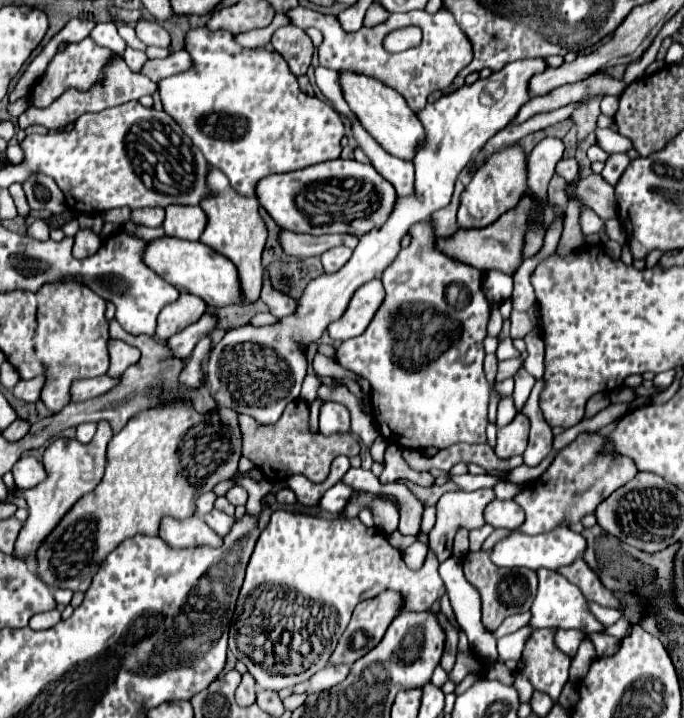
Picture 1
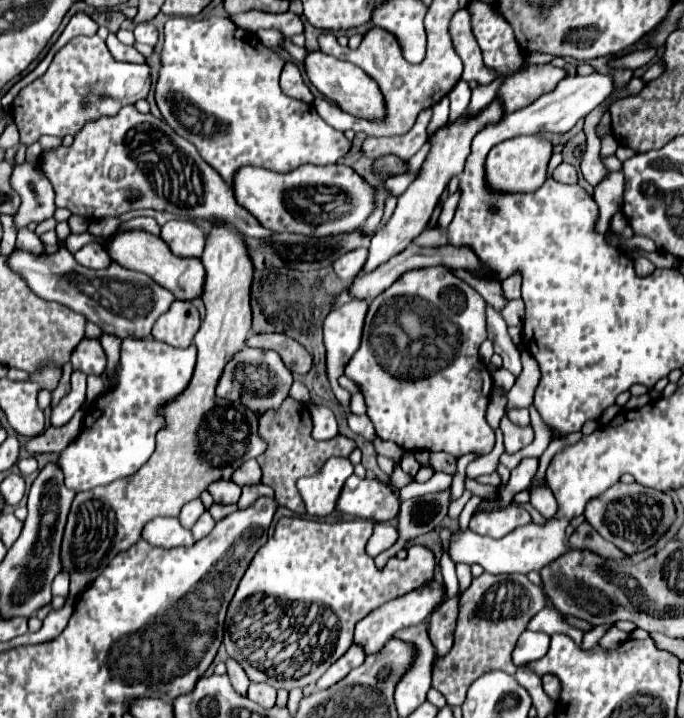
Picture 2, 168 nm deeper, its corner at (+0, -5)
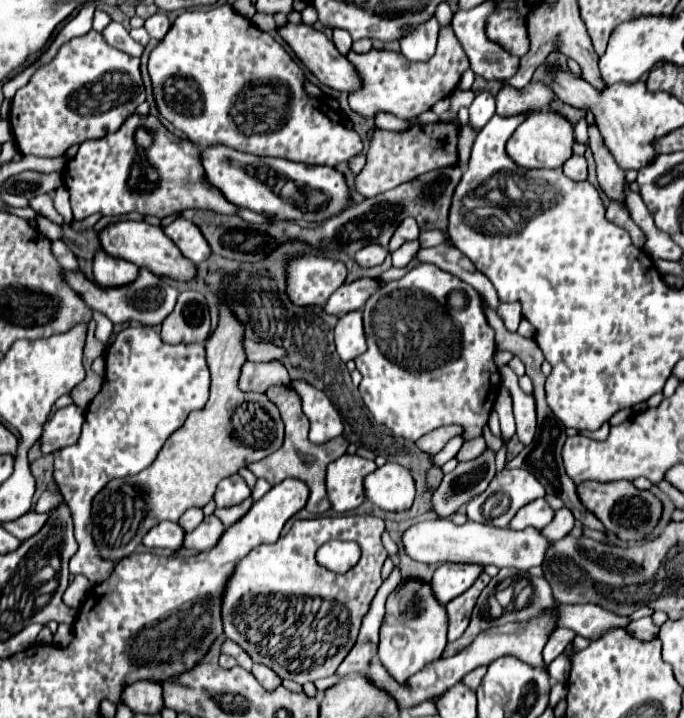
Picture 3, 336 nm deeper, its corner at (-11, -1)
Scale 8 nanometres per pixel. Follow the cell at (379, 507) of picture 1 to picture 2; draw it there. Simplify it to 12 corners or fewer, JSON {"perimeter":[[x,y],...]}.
{"perimeter":[[353,474],[337,510],[389,522],[399,500],[389,484]]}

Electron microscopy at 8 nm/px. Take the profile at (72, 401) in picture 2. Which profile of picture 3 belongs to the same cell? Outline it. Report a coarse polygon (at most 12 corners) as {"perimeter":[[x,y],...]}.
{"perimeter":[[56,410],[44,424],[42,454],[80,438],[84,410]]}

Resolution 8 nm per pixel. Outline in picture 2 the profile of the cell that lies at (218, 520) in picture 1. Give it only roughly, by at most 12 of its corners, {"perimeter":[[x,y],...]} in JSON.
{"perimeter":[[209,512],[193,524],[191,534],[201,540],[213,530],[215,520]]}

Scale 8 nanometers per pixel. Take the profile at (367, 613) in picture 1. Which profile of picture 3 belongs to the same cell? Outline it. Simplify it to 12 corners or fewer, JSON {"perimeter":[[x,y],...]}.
{"perimeter":[[440,564],[432,594],[444,606],[466,592],[482,566]]}

